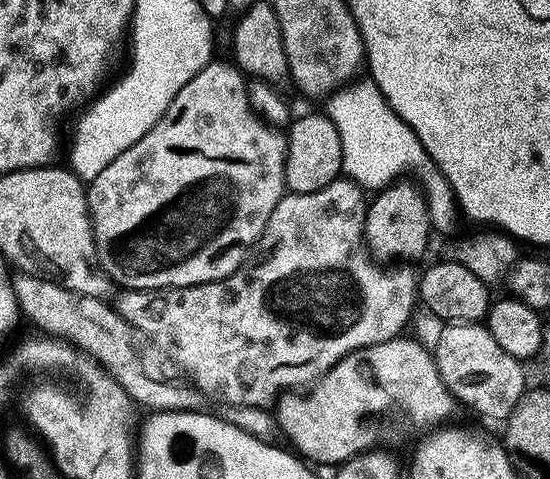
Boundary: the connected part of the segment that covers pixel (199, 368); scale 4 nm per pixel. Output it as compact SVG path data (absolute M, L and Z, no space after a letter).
M339 177L324 185L316 193L304 193L295 195L287 193L276 205L266 231L268 239L270 235L271 251L263 257L259 263L254 263L251 267L242 267L239 271L231 273L227 279L215 277L209 283L197 283L191 287L185 285L171 285L165 289L151 289L149 291L135 291L126 289L121 292L116 310L122 316L125 323L130 324L131 328L139 336L147 335L156 346L162 351L167 351L188 374L194 375L193 386L197 387L203 396L211 395L214 399L223 399L226 403L231 403L231 408L239 407L264 407L269 408L277 400L278 396L295 389L306 389L318 382L330 368L336 365L348 353L356 349L364 349L368 345L383 343L389 339L399 338L406 327L406 322L410 319L410 310L418 299L418 280L417 274L413 275L409 271L409 266L394 265L391 271L385 271L375 256L368 250L366 240L366 208L368 206L368 195L364 188L351 179Z

